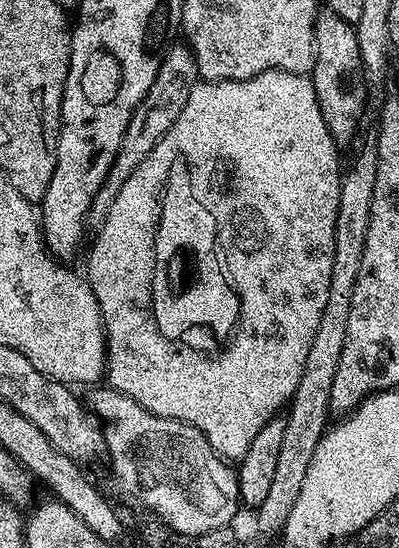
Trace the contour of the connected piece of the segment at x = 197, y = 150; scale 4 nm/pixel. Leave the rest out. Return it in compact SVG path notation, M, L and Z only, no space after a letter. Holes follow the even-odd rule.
M266 70L252 78L246 78L240 82L209 82L200 80L195 83L193 92L189 92L189 100L185 108L181 108L181 116L165 132L165 136L149 152L145 162L142 162L125 180L117 200L113 200L113 208L109 208L107 219L98 227L95 243L91 246L91 255L87 258L87 270L85 277L93 288L93 296L97 296L99 311L103 317L103 333L107 335L107 369L105 382L110 389L119 390L128 394L133 400L137 400L147 410L152 410L162 418L176 418L182 422L193 424L199 430L202 426L215 426L221 428L221 432L229 432L231 444L239 444L239 451L233 452L233 460L243 457L249 444L253 444L253 436L265 428L269 419L276 417L290 403L294 396L298 382L301 380L302 369L305 368L306 356L309 355L310 344L317 333L317 326L321 321L321 314L325 309L325 302L329 295L330 276L333 269L334 254L334 224L337 220L339 183L341 179L341 167L339 168L340 147L333 140L329 128L321 114L321 108L317 104L315 89L310 77L305 74L294 74L284 70ZM181 169L185 176L185 192L189 200L189 208L195 212L201 212L206 220L213 218L239 218L239 254L234 259L236 270L239 271L239 290L243 290L243 330L239 330L239 338L235 338L235 346L227 350L219 361L188 364L185 368L177 368L169 364L170 355L166 355L163 341L155 330L150 330L150 320L147 314L143 314L145 308L145 283L151 279L151 269L154 267L152 249L155 247L155 234L159 219L163 218L170 209L171 203L171 172Z

